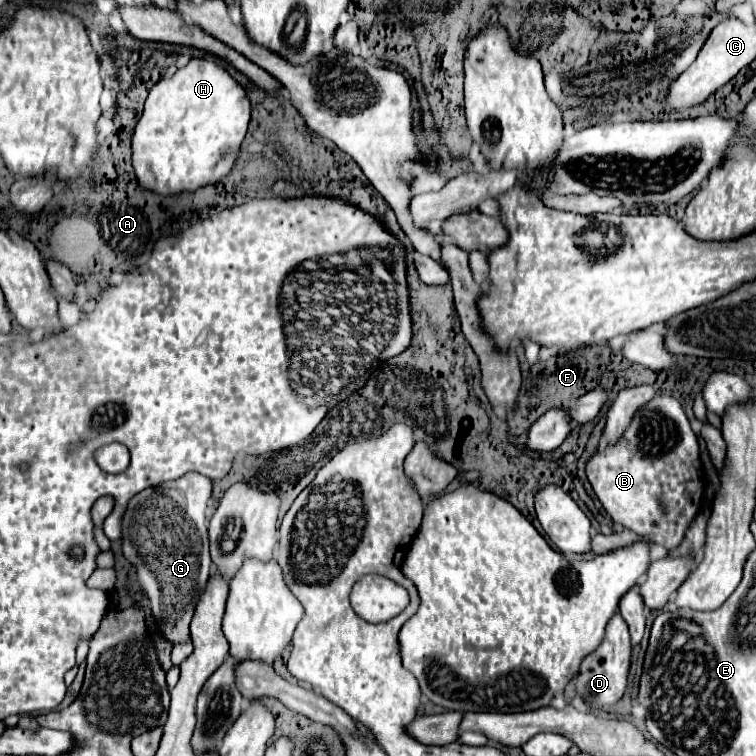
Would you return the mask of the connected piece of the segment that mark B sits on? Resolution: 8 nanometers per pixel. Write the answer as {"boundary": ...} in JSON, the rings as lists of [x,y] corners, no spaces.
{"boundary":[[[655,395],[653,401],[647,403],[637,413],[635,421],[631,423],[631,427],[627,429],[627,433],[617,445],[607,447],[603,453],[597,451],[589,459],[587,479],[597,499],[601,501],[601,505],[605,507],[605,511],[615,523],[635,531],[637,535],[649,539],[651,543],[655,541],[657,545],[663,545],[667,551],[677,549],[685,539],[691,521],[699,513],[707,487],[705,471],[699,459],[699,443],[679,401],[667,395]]]}

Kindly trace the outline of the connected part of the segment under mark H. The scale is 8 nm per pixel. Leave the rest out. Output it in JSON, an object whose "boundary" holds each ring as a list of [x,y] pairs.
{"boundary":[[[191,59],[171,79],[161,79],[149,91],[149,97],[145,101],[145,111],[131,139],[137,185],[159,197],[195,193],[201,187],[217,185],[223,177],[231,173],[239,157],[249,125],[249,115],[251,115],[251,105],[245,95],[245,89],[239,87],[237,81],[225,69],[207,59]]]}

